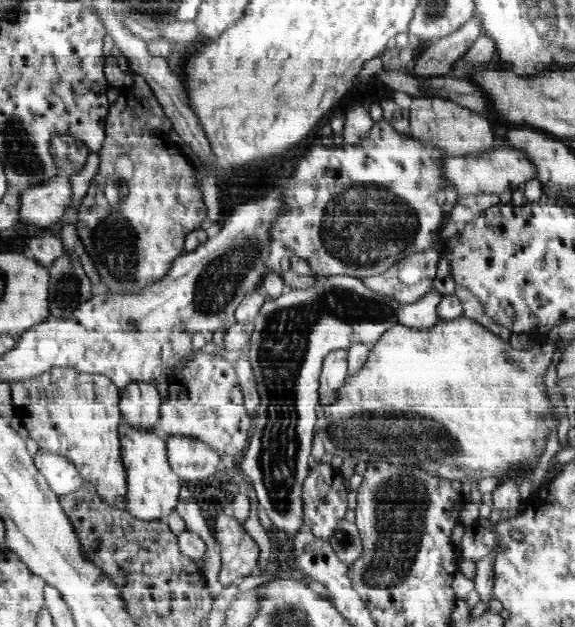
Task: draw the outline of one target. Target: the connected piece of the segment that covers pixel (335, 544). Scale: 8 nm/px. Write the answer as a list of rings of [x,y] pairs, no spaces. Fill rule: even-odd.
[[[341,521],[337,527],[337,533],[331,537],[331,547],[335,549],[341,563],[347,563],[349,569],[353,569],[355,561],[363,555],[361,547],[361,535],[355,523]]]

